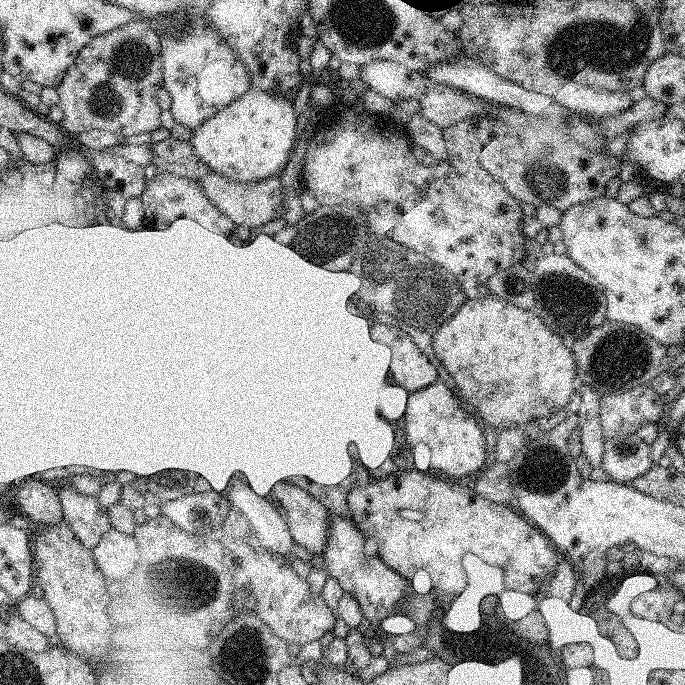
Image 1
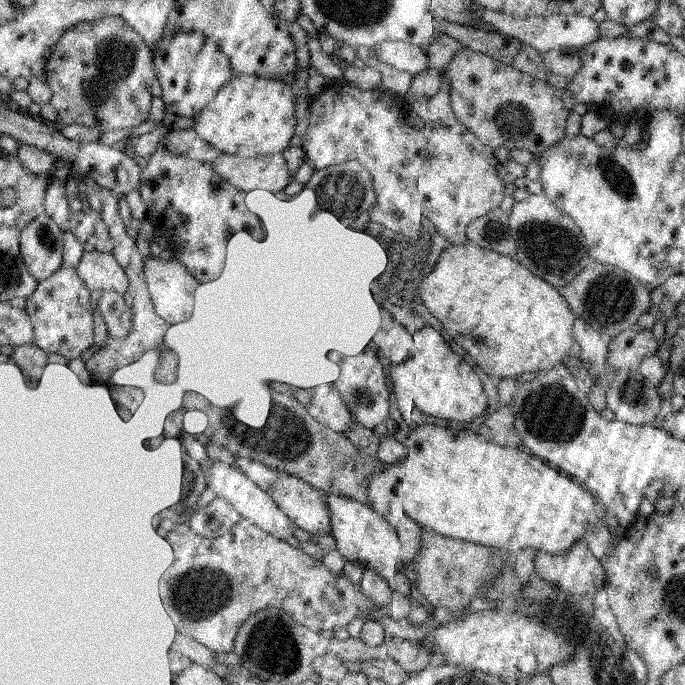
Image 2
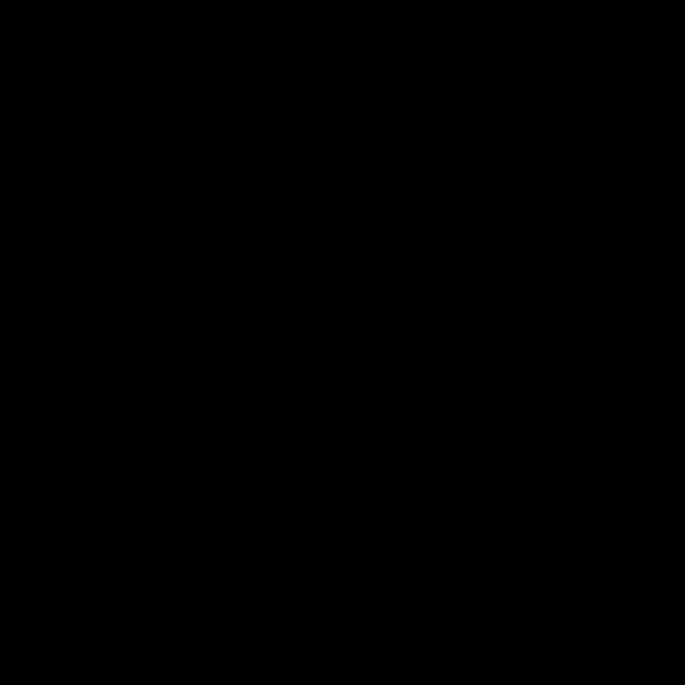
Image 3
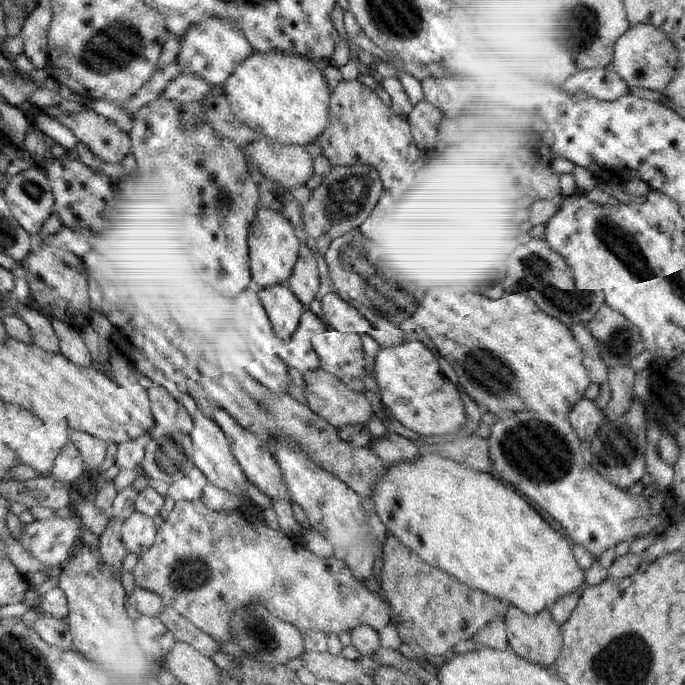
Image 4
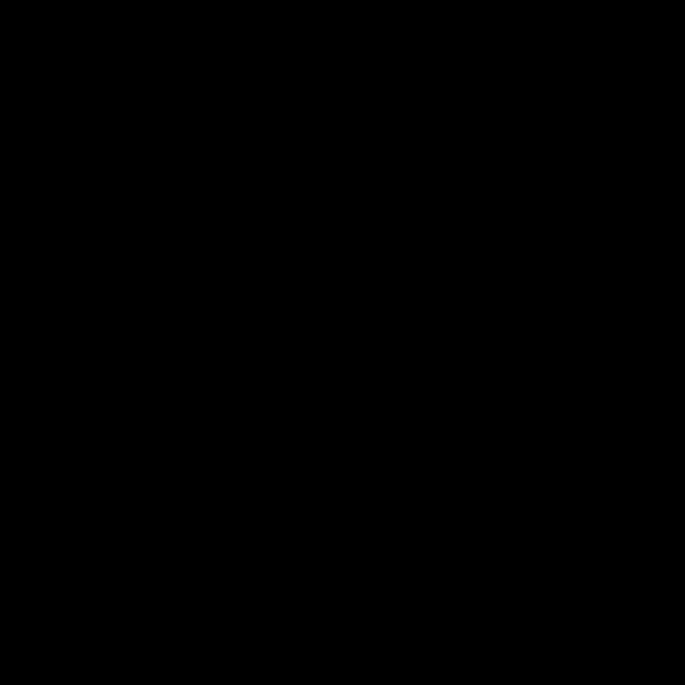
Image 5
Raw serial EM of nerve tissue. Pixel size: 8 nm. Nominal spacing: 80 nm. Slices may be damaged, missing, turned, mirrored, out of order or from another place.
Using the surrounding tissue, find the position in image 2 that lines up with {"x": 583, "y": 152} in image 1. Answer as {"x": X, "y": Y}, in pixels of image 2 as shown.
{"x": 547, "y": 88}

